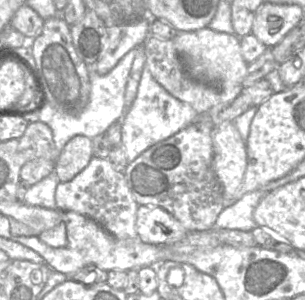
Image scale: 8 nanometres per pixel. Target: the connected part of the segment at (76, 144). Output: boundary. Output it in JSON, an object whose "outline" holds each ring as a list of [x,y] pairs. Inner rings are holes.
{"outline":[[[84,135],[72,137],[55,162],[55,173],[59,181],[71,181],[89,164],[92,157],[92,140]]]}

